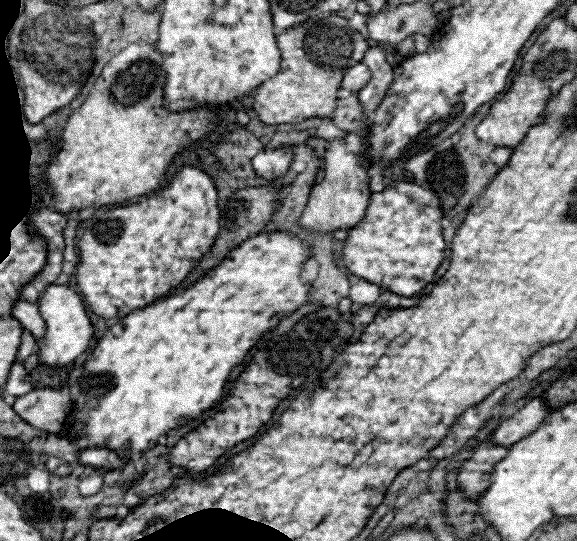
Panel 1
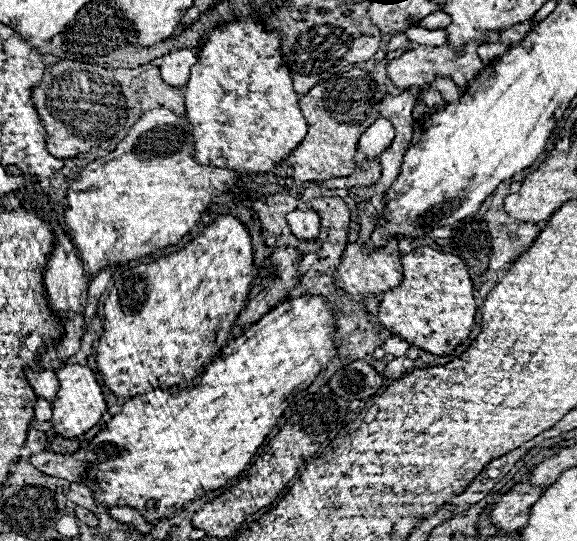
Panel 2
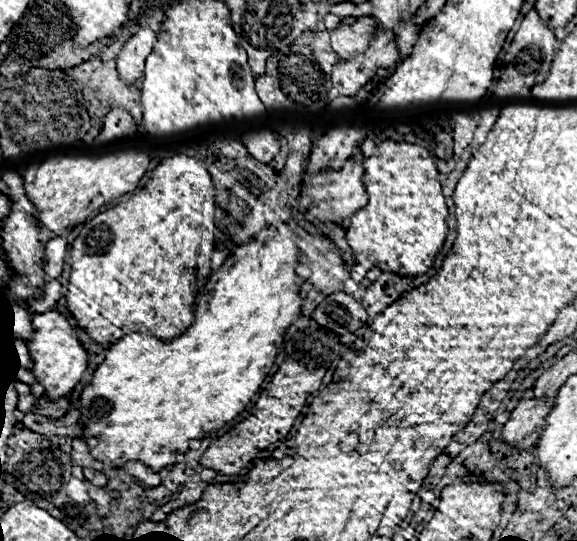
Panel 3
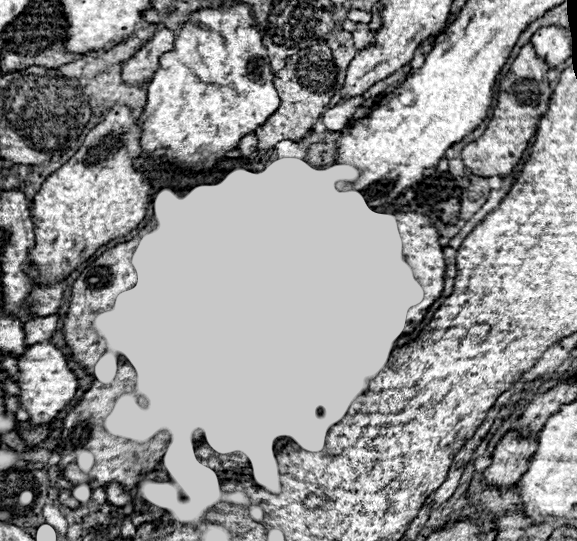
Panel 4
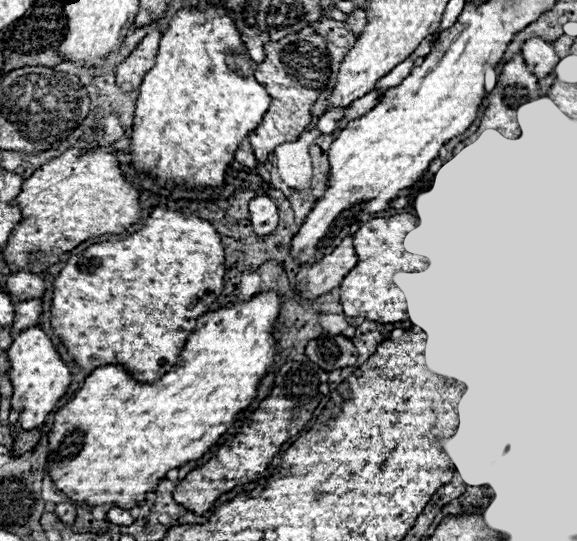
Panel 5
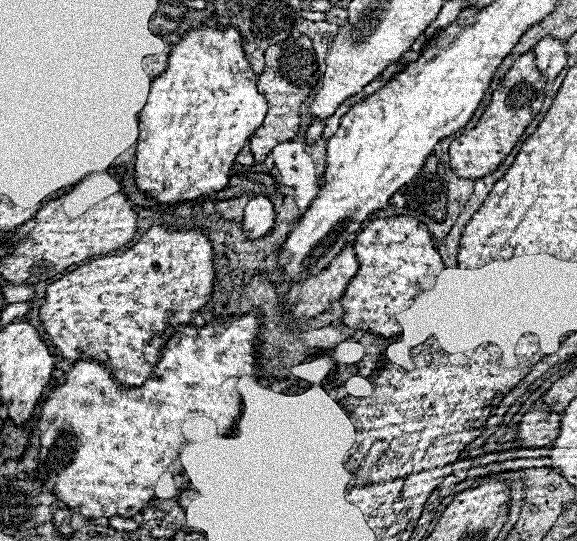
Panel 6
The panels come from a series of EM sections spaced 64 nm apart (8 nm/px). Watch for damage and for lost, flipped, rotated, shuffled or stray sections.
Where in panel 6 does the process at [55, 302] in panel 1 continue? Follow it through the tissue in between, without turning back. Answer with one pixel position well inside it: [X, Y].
[24, 364]

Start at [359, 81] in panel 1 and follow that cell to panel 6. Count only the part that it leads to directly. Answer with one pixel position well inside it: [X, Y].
[315, 132]

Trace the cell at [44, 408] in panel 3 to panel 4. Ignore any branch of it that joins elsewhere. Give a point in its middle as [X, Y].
[34, 434]

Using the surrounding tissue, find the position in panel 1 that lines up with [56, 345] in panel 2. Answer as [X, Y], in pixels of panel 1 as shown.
[31, 271]

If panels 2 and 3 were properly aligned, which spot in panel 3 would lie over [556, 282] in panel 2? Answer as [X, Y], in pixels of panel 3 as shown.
[527, 162]

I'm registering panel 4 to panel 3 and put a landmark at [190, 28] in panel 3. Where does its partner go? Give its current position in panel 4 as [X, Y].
[213, 26]

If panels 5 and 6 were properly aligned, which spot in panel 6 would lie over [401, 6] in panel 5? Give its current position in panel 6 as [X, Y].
[391, 4]

